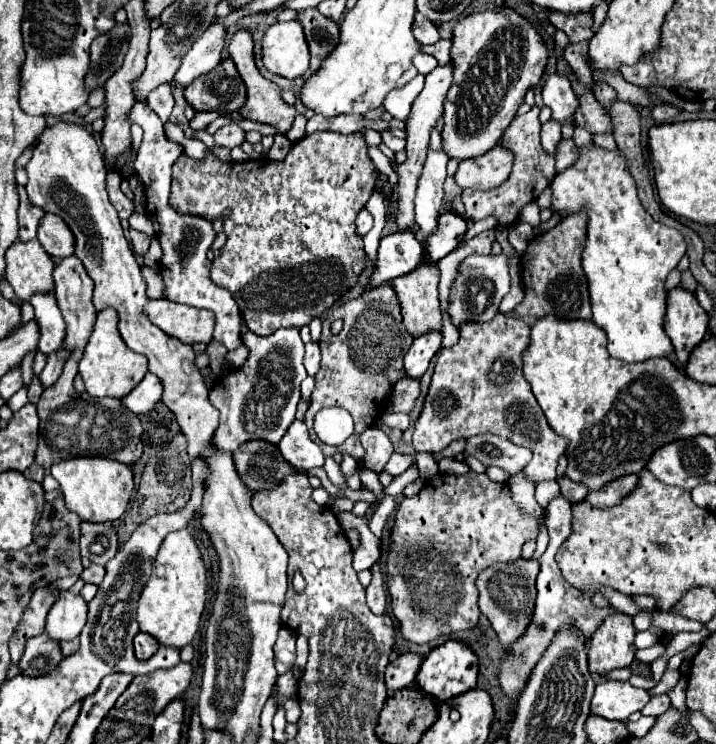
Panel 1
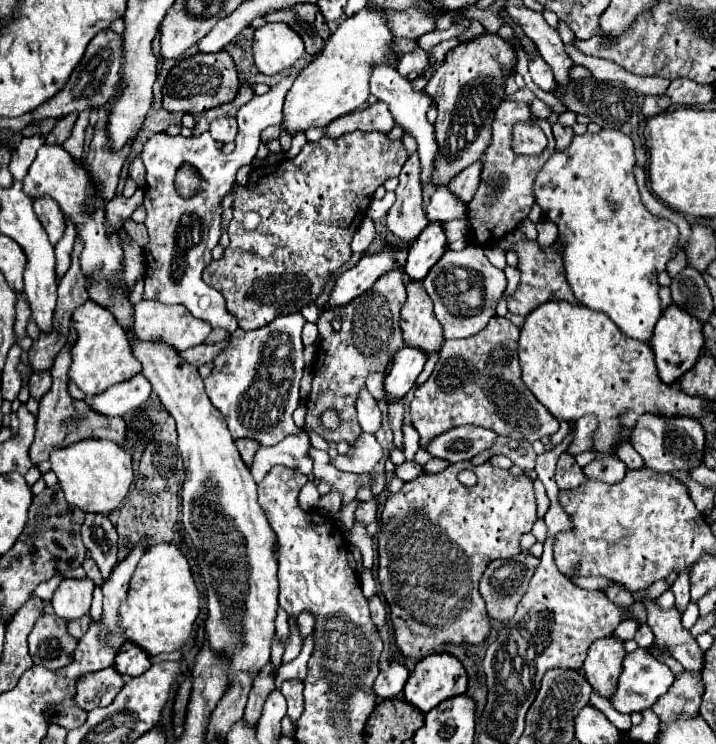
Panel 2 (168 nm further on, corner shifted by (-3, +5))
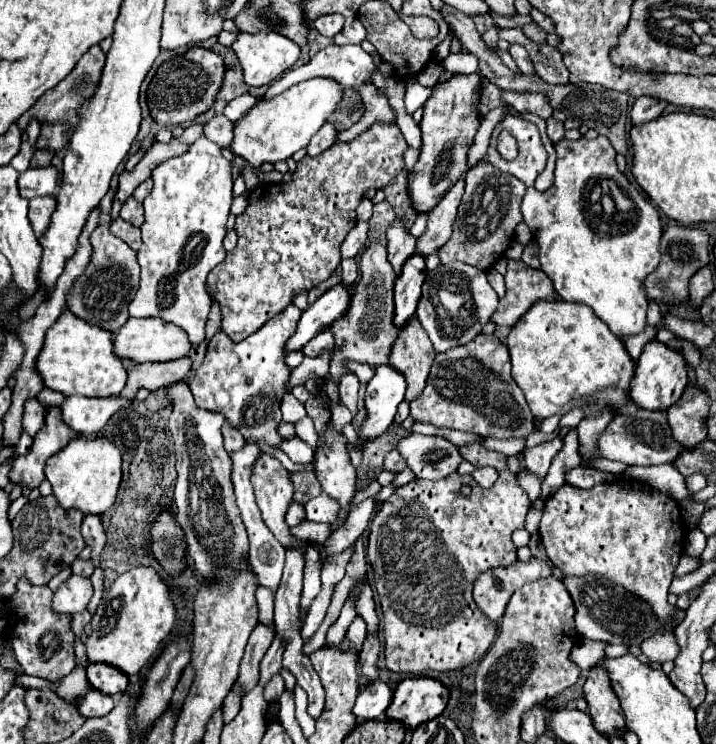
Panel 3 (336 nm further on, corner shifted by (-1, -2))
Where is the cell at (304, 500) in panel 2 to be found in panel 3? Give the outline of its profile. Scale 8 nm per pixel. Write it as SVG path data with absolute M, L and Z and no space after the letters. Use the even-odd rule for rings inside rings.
M291 503L289 511L287 511L285 521L287 521L287 525L289 525L289 527L295 527L295 525L299 525L301 521L305 521L305 505Z

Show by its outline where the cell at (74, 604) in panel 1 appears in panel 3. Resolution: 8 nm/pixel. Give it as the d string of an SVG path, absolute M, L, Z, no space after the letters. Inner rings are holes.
M71 575L53 595L53 611L55 613L83 613L91 601L93 585L85 577Z

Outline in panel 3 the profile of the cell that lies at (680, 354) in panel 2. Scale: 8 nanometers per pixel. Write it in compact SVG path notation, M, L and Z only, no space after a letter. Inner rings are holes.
M653 339L643 347L643 353L637 361L637 375L633 377L633 385L631 385L631 397L633 401L641 407L641 409L649 409L649 411L663 411L669 409L669 405L677 403L683 389L687 387L689 379L687 379L687 361L683 357L681 351L675 351L671 347L667 347L665 343Z

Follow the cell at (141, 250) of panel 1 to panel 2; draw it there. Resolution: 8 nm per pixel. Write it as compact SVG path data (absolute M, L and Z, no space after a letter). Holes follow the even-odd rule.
M127 218L127 222L123 222L123 228L129 234L129 238L133 238L139 246L147 244L147 228L145 228L145 224L137 224L131 218Z

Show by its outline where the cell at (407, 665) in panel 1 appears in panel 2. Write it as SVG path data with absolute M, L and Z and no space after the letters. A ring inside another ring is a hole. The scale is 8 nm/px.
M391 662L385 670L379 672L375 684L373 684L373 692L377 698L387 700L387 698L397 698L403 692L403 686L409 678L409 672L403 664L399 662Z

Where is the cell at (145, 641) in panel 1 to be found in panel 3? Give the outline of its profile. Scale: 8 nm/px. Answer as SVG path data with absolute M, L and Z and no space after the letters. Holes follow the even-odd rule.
M89 663L87 677L89 677L89 685L93 685L95 689L101 689L101 693L109 693L109 695L123 693L129 683L129 677L121 669L113 667L109 663Z

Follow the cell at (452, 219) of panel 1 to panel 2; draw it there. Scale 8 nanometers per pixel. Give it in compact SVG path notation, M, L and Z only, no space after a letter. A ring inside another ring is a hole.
M431 222L423 230L423 234L419 234L419 238L409 246L409 256L403 272L409 276L409 280L423 280L445 250L445 232L439 222Z

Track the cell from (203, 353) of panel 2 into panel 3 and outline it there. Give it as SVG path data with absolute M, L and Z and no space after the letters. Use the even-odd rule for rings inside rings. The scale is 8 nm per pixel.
M181 357L181 359L165 361L165 363L143 363L129 369L129 379L121 395L135 397L139 387L155 391L185 379L189 373L191 373L191 357Z

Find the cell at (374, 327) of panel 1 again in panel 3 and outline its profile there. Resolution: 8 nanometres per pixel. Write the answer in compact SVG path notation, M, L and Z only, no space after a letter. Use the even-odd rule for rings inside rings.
M371 245L371 247L367 247L367 249L363 251L363 255L361 255L361 261L359 261L359 273L361 273L361 277L359 277L359 281L357 281L357 285L355 285L353 305L351 305L349 313L345 313L345 317L337 319L337 321L329 327L331 333L333 333L333 337L335 337L335 345L337 345L335 351L333 351L333 355L331 355L331 365L329 365L329 377L333 379L335 385L339 385L339 379L341 379L343 375L353 373L353 371L349 371L349 367L347 367L349 361L363 363L363 365L369 365L369 367L379 367L379 365L389 363L389 355L391 355L391 349L393 349L393 341L397 339L397 333L399 333L399 329L397 329L397 325L395 325L395 321L393 321L393 317L395 317L393 285L395 285L397 275L395 275L393 267L391 267L389 261L387 261L387 249L381 247L381 245Z

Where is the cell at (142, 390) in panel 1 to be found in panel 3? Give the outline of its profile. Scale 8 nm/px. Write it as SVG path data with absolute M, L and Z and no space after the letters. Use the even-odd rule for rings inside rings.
M73 395L67 397L67 401L61 405L61 411L71 429L83 435L97 435L107 425L111 415L115 415L119 409L129 409L131 403L131 399L119 395L97 399Z

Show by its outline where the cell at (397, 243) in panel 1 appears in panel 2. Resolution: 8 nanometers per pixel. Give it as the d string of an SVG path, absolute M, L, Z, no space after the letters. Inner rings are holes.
M387 246L387 250L375 254L375 256L363 256L357 266L353 266L351 270L343 272L331 294L329 294L329 300L327 300L327 308L333 308L333 306L345 306L349 304L351 300L355 300L359 294L363 294L365 290L371 288L371 284L383 276L385 272L389 272L391 268L399 266L397 260L395 260L395 248L393 246Z

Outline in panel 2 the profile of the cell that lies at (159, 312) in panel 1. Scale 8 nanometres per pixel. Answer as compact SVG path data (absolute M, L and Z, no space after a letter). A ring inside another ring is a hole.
M141 300L135 304L135 316L133 316L133 334L137 340L147 340L147 342L159 342L159 338L175 348L177 352L187 350L191 346L201 344L207 334L211 332L211 326L203 320L191 318L191 312L185 310L185 306L165 306L155 300Z

